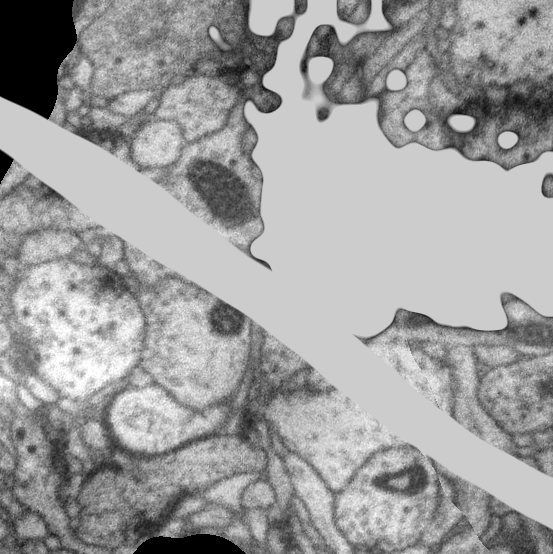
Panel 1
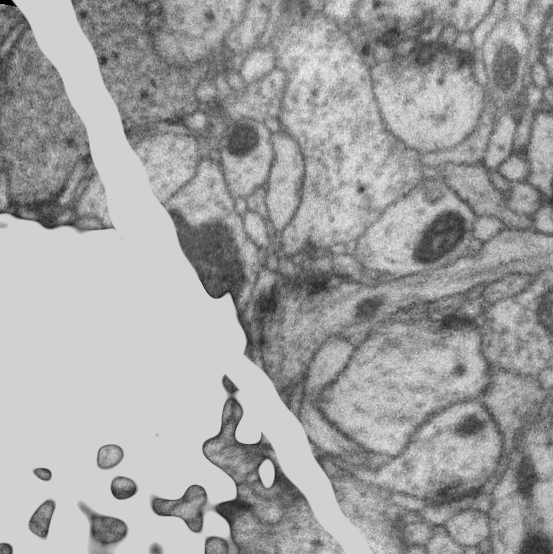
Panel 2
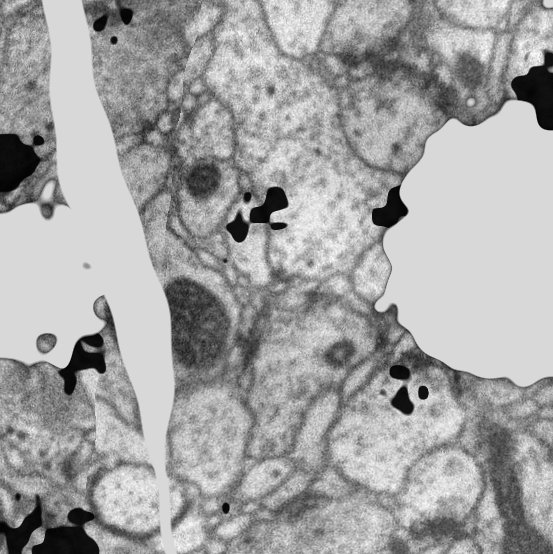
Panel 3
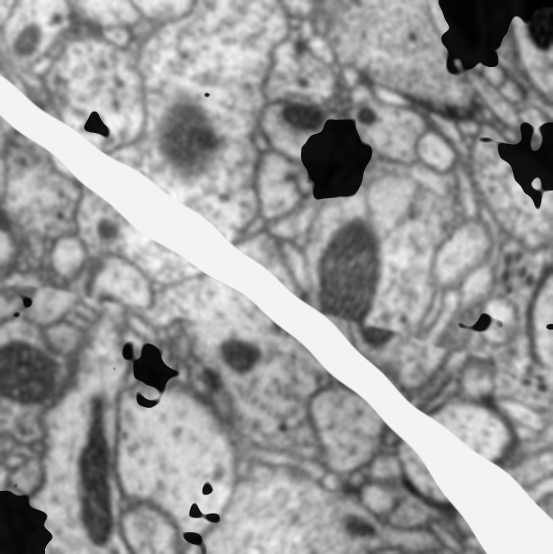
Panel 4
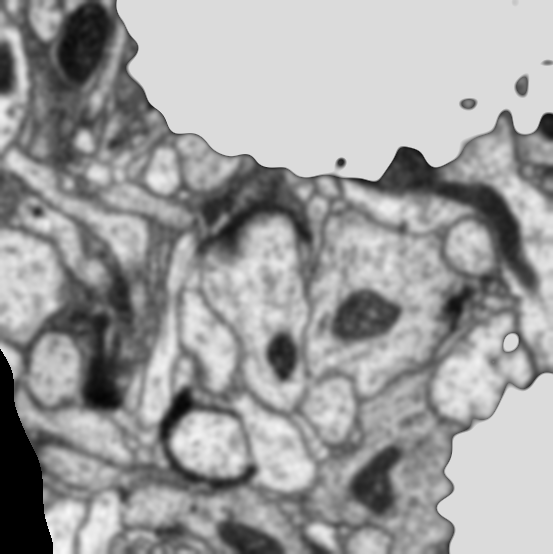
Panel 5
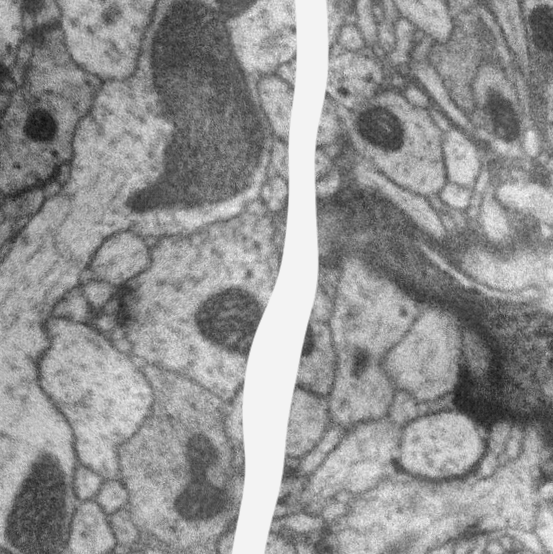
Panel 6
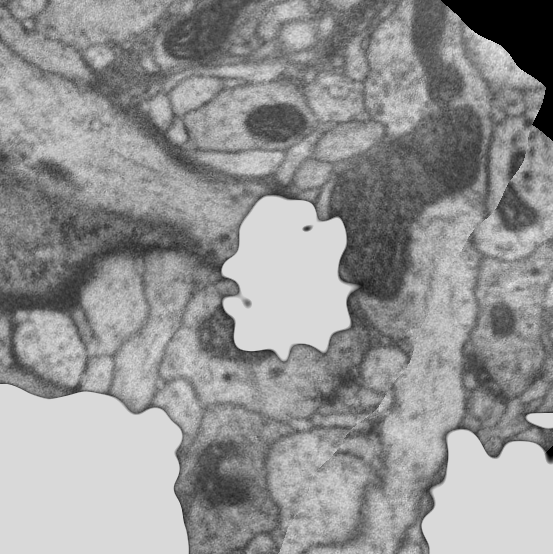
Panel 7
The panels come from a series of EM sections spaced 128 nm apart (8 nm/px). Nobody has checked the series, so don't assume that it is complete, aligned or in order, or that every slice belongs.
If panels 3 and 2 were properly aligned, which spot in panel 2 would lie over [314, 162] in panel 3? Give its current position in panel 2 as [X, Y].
[346, 130]

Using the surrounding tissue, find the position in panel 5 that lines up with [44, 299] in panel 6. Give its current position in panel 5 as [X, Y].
[539, 286]

